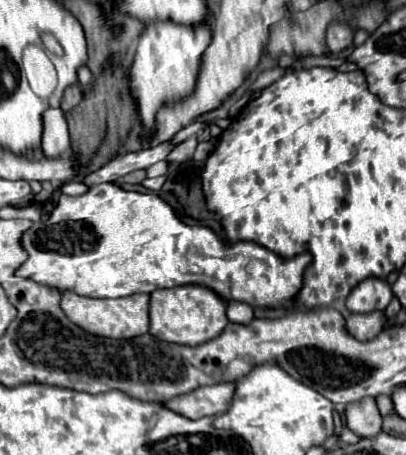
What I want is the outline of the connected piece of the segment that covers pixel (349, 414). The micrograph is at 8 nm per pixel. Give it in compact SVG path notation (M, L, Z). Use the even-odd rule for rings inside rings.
M364 397L362 401L346 405L346 421L348 429L358 433L360 437L376 437L378 433L382 433L382 415L376 407L374 397Z

